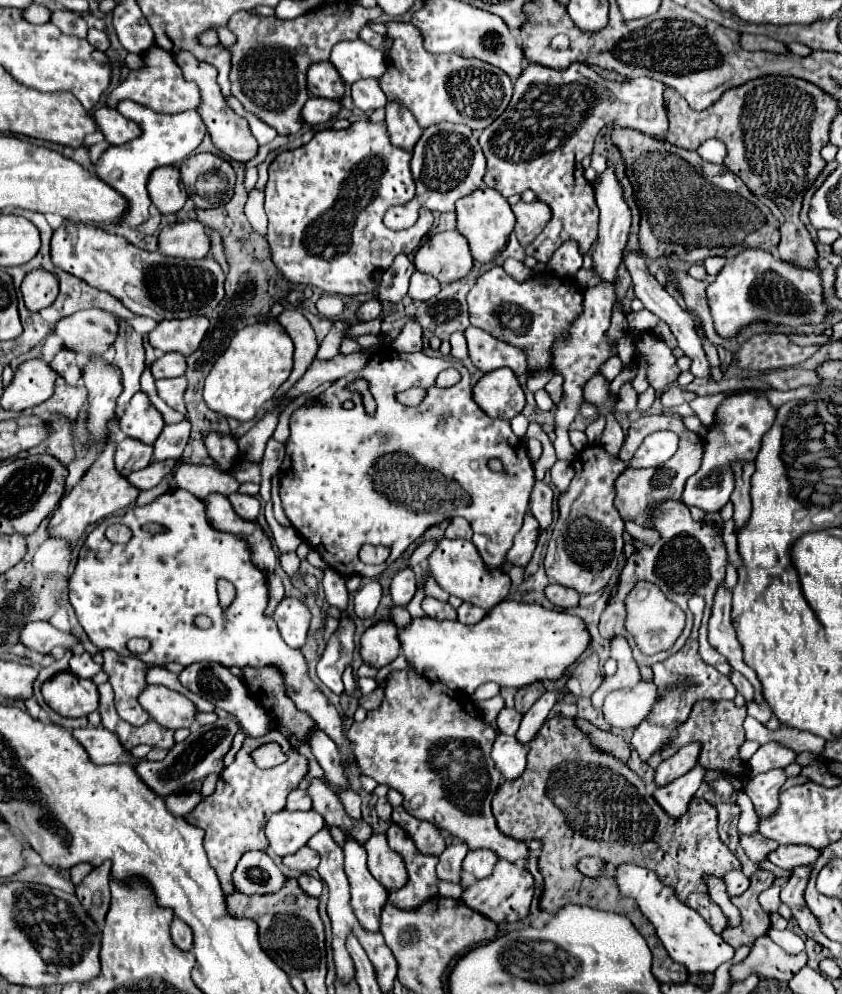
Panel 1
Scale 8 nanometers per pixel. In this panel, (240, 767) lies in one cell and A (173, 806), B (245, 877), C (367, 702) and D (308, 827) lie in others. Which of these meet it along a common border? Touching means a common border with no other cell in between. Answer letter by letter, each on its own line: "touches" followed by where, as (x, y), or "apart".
A: touches (193, 807)
B: touches (238, 862)
C: apart
D: touches (265, 826)

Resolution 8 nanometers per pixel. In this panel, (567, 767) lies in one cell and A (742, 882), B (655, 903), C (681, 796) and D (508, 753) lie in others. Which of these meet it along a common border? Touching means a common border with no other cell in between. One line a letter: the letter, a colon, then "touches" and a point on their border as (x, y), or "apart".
A: touches (730, 870)
B: touches (628, 864)
C: touches (664, 809)
D: touches (522, 772)

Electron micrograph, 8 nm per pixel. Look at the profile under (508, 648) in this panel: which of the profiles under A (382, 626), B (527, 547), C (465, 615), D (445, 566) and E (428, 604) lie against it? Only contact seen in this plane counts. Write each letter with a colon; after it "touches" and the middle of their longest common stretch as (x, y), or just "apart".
A: touches (399, 640)
B: apart
C: touches (473, 623)
D: touches (497, 603)
E: touches (441, 620)

